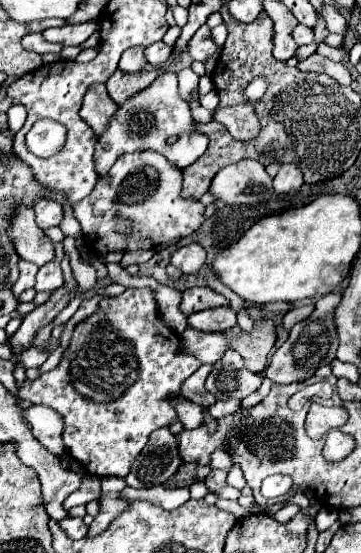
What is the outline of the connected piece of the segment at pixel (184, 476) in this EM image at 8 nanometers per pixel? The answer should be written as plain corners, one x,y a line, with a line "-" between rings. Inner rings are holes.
182,464
180,470
166,482
168,488
188,488
196,480
198,464

